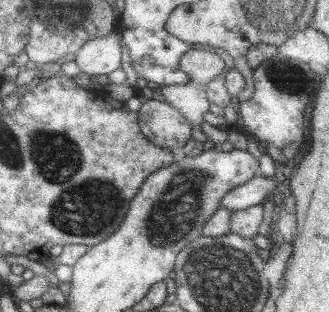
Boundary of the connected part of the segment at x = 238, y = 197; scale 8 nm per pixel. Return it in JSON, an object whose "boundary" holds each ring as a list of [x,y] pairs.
{"boundary":[[[257,173],[251,181],[226,194],[221,200],[221,206],[231,212],[245,210],[262,204],[264,200],[272,196],[275,188],[276,181],[274,178],[264,177],[264,175]]]}

